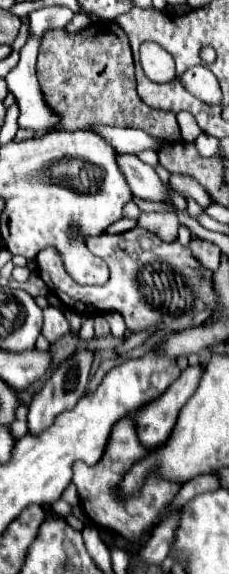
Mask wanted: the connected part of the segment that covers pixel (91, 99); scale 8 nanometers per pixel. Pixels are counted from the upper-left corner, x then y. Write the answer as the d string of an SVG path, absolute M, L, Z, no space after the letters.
M116 21L92 23L90 27L86 27L84 31L76 33L76 35L68 33L66 29L46 31L42 41L40 41L36 75L38 75L38 81L40 81L44 95L48 99L48 105L62 117L62 129L76 131L76 129L86 129L92 123L102 123L102 125L112 125L112 127L142 129L150 137L162 139L166 143L174 143L180 139L176 115L172 111L154 111L138 97L130 43L128 43L124 29Z

